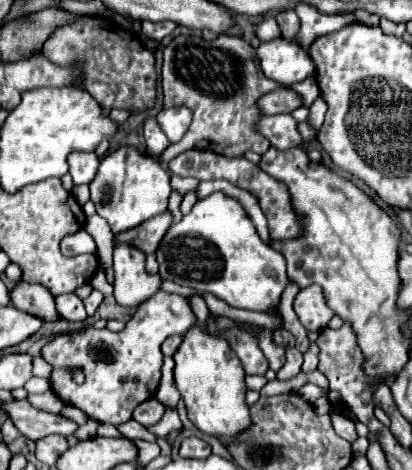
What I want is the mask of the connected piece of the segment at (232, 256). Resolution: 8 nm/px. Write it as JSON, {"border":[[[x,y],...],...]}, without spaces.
{"border":[[[212,193],[196,201],[192,211],[166,231],[164,239],[156,249],[156,259],[160,265],[162,279],[174,281],[178,285],[188,285],[200,291],[210,291],[222,301],[226,301],[230,307],[248,309],[248,311],[268,311],[276,307],[280,301],[280,293],[288,285],[284,255],[280,255],[276,249],[272,249],[268,243],[264,243],[258,237],[242,205],[224,193]]]}

